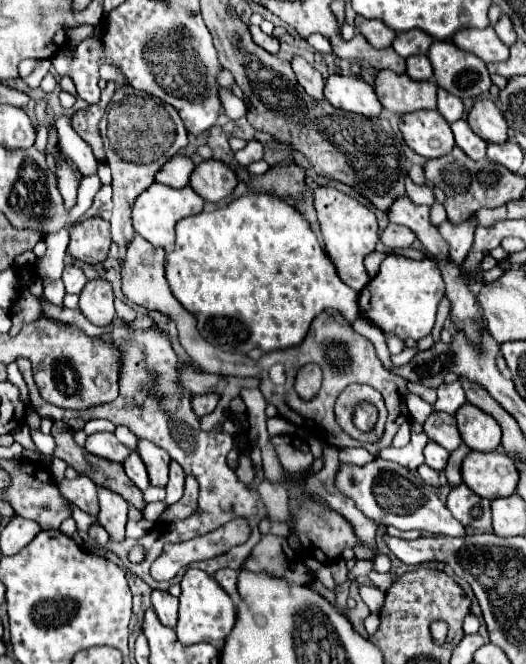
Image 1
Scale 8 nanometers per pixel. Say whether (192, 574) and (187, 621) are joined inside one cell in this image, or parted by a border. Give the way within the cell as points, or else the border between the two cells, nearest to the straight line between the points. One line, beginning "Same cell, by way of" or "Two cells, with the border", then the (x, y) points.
Same cell, by way of (186, 588), (192, 610), (186, 619)

